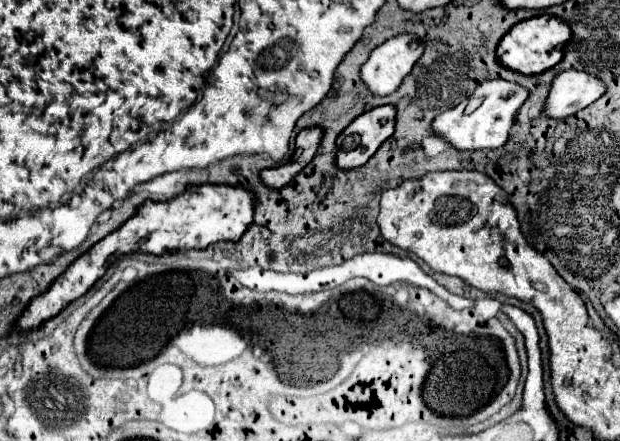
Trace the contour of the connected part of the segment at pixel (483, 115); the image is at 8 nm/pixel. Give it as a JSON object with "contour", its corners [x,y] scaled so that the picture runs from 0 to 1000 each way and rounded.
{"contour":[[[785,181],[785,186],[773,190],[763,209],[763,222],[779,222],[776,240],[760,259],[747,254],[750,240],[753,240],[753,227],[747,227],[734,245],[724,245],[721,254],[708,259],[698,272],[698,281],[695,281],[698,304],[718,313],[734,340],[805,336],[818,322],[821,290],[831,277],[831,254],[850,227],[850,218],[853,218],[853,209],[847,200],[840,200],[837,190],[827,190],[827,186],[818,186],[818,181]]]}

